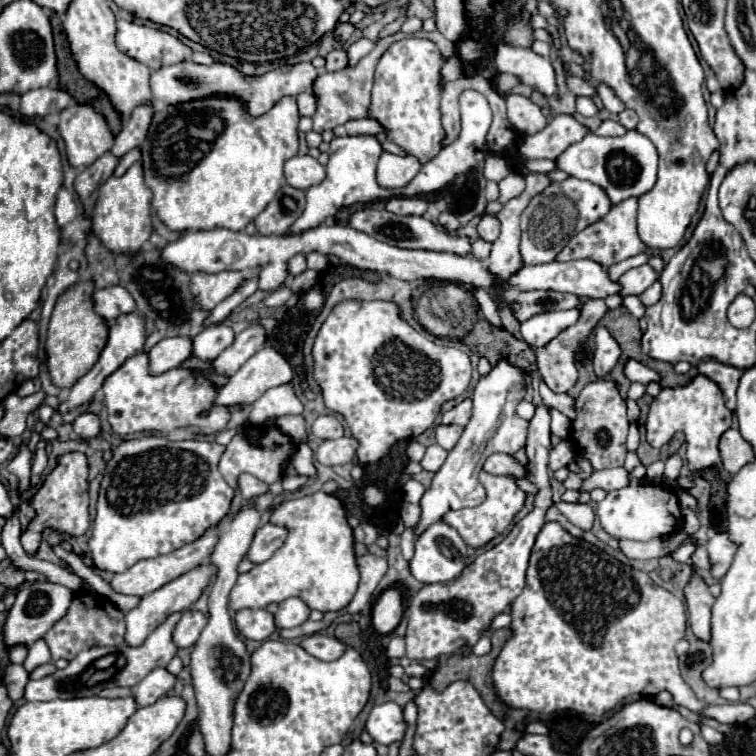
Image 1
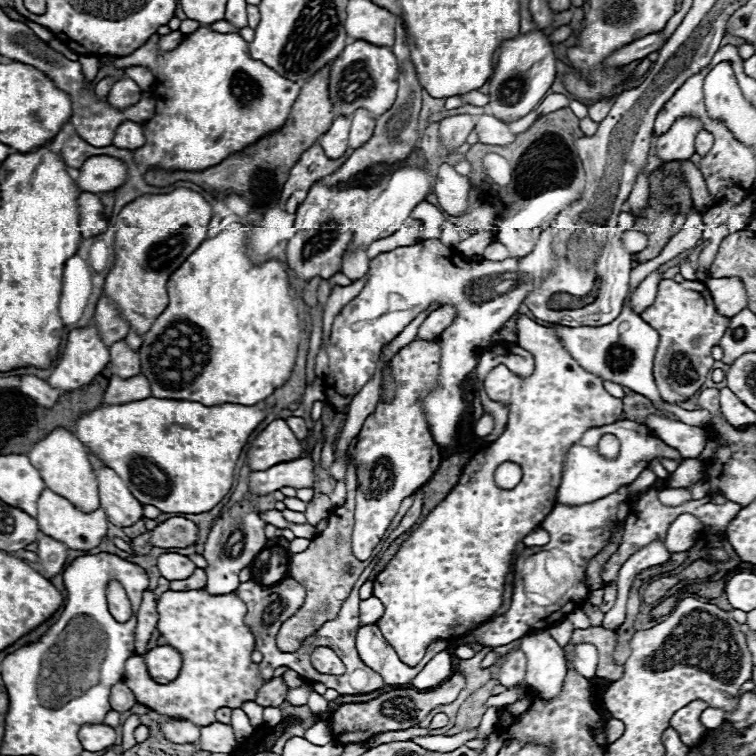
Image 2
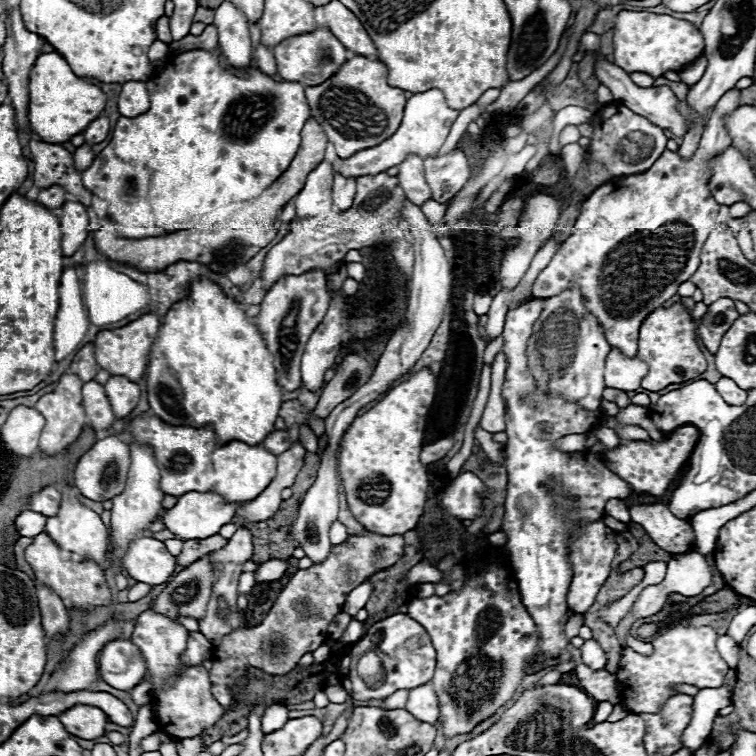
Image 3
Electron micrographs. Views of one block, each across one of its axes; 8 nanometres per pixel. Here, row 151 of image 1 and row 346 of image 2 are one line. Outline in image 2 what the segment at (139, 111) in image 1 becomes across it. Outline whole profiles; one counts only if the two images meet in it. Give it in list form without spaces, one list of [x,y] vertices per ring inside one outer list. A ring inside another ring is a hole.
[[[118,340],[110,346],[110,362],[114,366],[114,374],[120,378],[132,378],[140,374],[140,354],[132,350],[126,340]]]

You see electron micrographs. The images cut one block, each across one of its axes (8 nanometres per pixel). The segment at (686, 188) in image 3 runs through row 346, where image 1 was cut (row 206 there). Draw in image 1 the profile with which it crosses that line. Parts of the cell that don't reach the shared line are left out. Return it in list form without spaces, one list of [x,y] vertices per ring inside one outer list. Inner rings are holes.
[[[636,198],[624,200],[618,206],[612,206],[610,212],[602,220],[590,224],[588,228],[578,232],[574,238],[570,238],[570,242],[564,246],[564,250],[558,254],[556,260],[568,262],[568,260],[576,260],[576,258],[586,258],[586,260],[594,260],[602,266],[612,266],[616,262],[622,262],[630,256],[644,252],[646,246],[642,244],[642,240],[638,238],[638,232],[636,232],[636,208],[638,208]]]

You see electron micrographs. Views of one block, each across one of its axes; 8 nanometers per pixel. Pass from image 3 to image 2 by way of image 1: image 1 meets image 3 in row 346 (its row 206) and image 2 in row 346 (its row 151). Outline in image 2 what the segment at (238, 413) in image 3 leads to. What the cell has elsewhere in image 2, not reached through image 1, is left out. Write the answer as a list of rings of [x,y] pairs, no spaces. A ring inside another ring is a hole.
[[[224,222],[222,228],[212,238],[204,240],[170,276],[168,308],[144,334],[144,344],[140,348],[142,374],[150,380],[154,398],[190,400],[204,406],[226,402],[254,406],[288,382],[302,334],[298,302],[290,296],[288,266],[276,258],[262,264],[250,262],[246,254],[246,236],[246,226]]]

